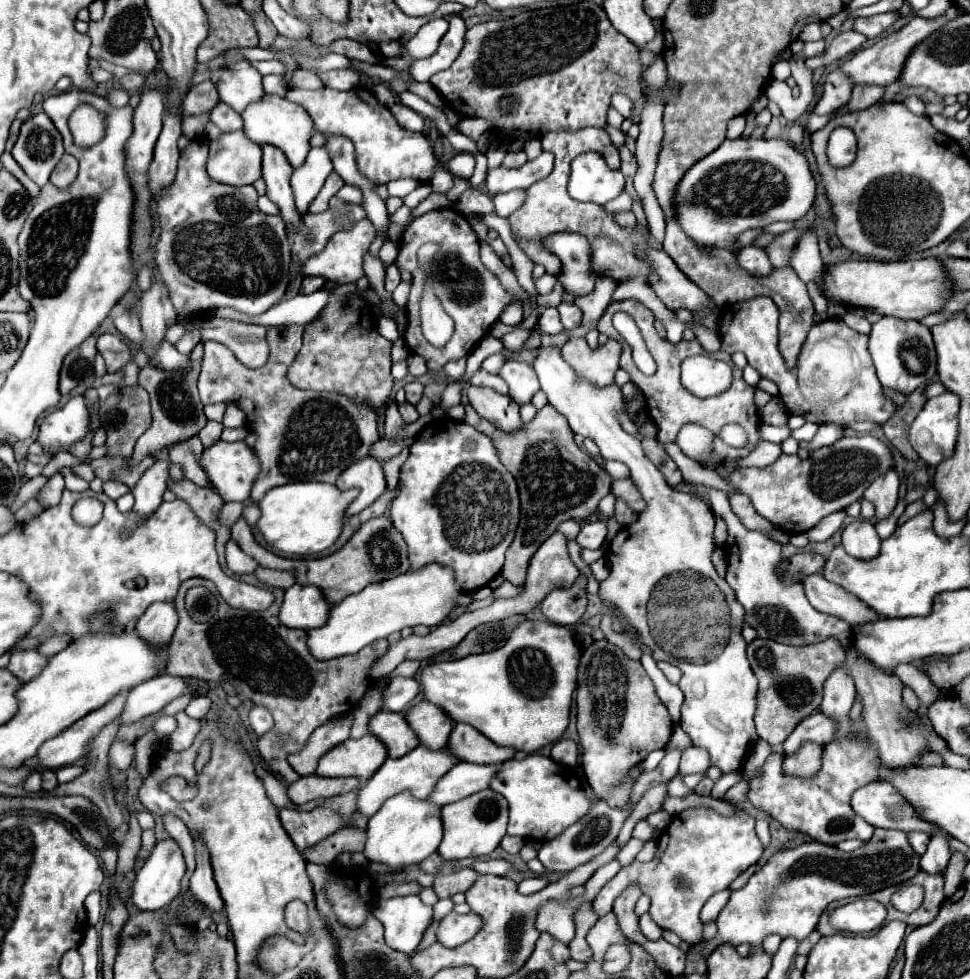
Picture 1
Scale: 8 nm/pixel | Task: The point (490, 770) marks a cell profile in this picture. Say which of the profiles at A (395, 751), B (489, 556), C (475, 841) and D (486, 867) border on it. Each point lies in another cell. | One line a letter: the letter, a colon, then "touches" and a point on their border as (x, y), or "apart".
A: apart
B: apart
C: touches (466, 797)
D: apart

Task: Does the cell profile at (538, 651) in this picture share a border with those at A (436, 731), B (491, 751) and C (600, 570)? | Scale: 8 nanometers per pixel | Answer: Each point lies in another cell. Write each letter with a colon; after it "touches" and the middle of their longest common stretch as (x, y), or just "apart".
A: touches (441, 708)
B: touches (486, 735)
C: apart

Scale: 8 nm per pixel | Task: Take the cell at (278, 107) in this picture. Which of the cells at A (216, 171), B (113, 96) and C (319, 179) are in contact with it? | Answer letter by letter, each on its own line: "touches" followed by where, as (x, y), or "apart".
A: touches (250, 138)
B: apart
C: touches (304, 160)

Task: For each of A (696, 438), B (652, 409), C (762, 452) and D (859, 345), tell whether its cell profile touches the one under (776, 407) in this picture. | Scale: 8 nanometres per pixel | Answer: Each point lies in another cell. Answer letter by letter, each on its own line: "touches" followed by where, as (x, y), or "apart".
A: apart
B: touches (759, 415)
C: apart
D: touches (784, 405)

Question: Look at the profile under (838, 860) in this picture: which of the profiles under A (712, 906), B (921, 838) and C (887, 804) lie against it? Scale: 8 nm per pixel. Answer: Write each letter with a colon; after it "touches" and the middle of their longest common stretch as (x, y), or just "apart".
A: touches (724, 906)
B: touches (911, 846)
C: touches (892, 828)

